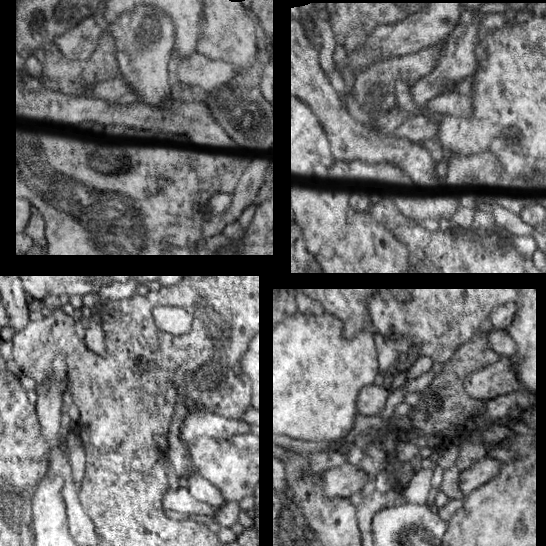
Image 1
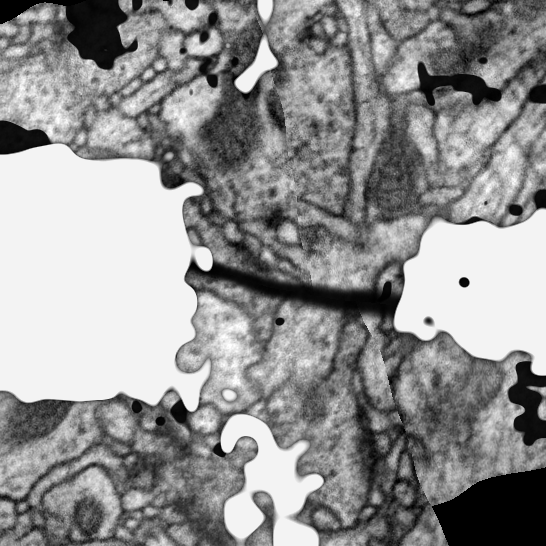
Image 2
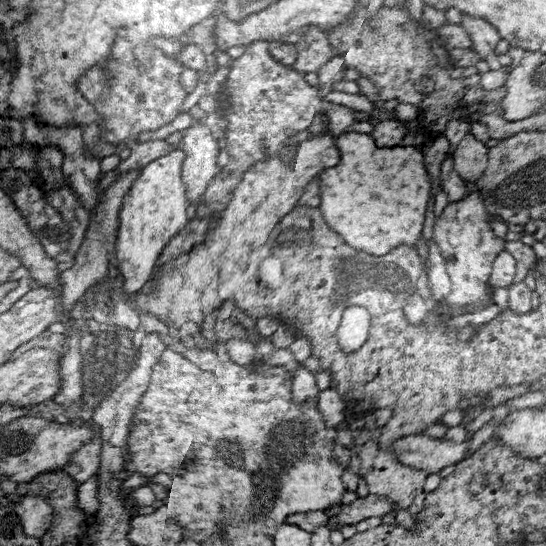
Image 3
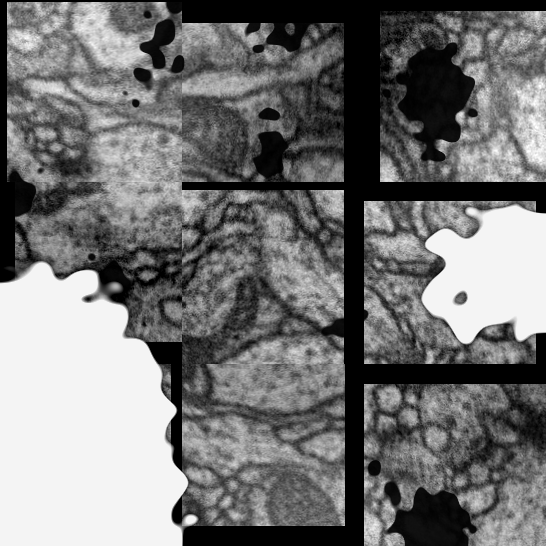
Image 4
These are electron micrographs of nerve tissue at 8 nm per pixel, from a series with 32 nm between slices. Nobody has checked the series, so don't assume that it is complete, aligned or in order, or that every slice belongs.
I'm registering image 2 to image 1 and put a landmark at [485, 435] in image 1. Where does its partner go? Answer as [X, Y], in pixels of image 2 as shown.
[206, 543]

